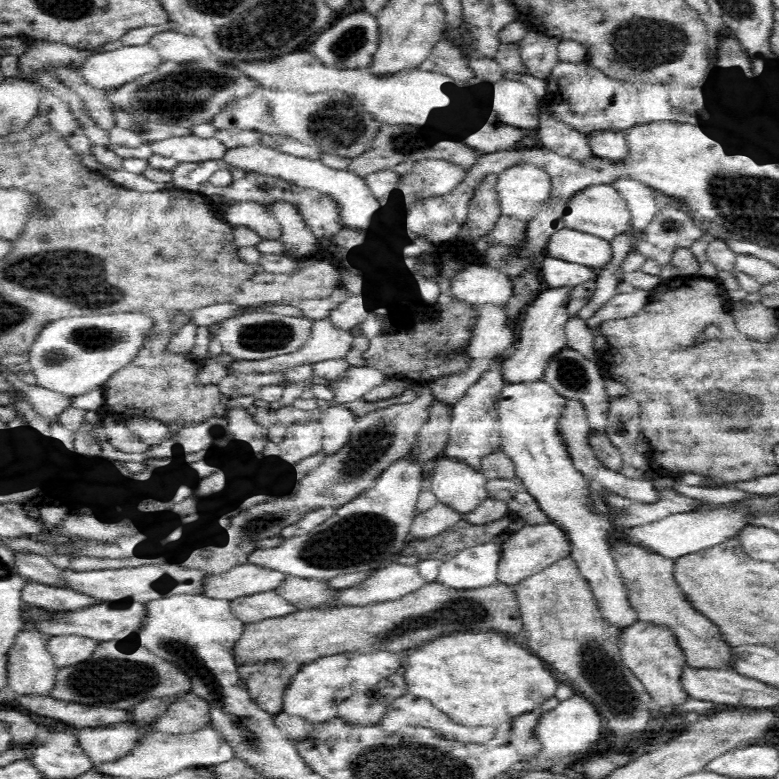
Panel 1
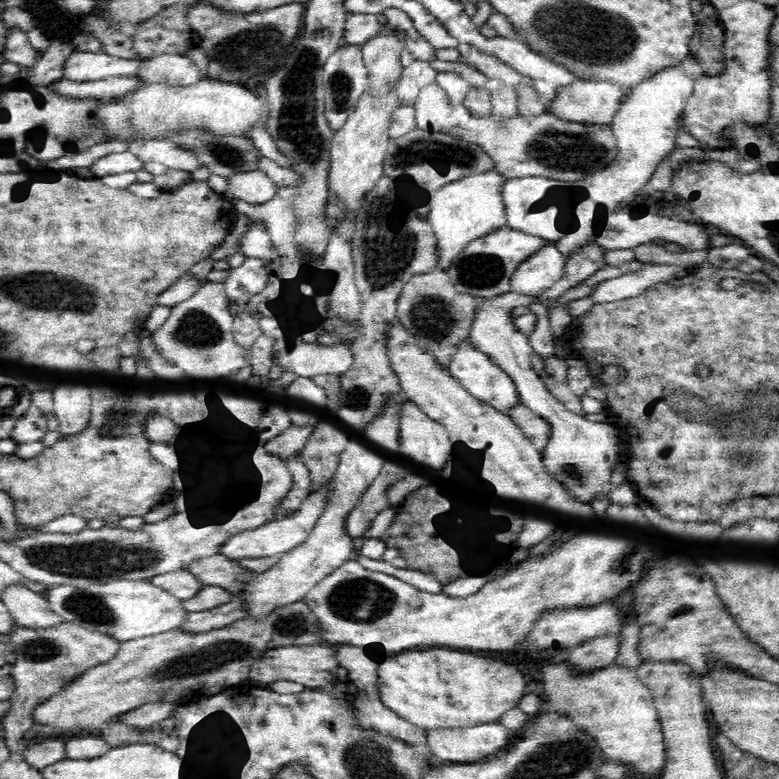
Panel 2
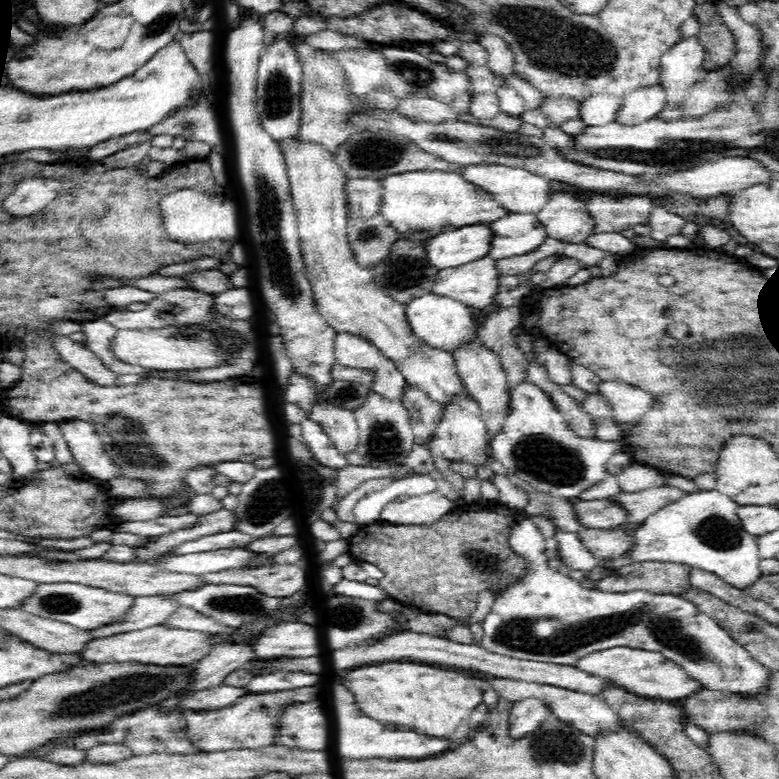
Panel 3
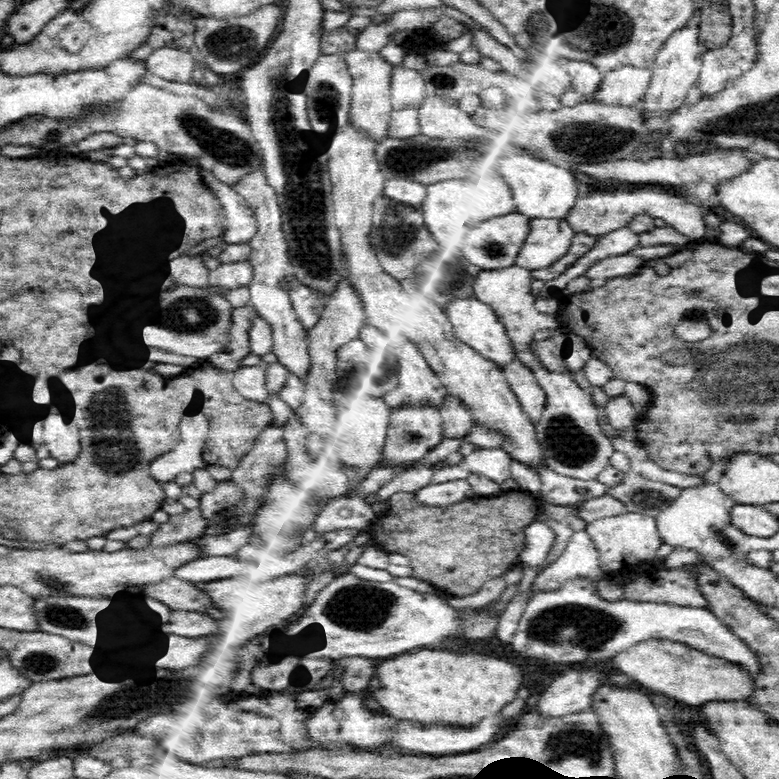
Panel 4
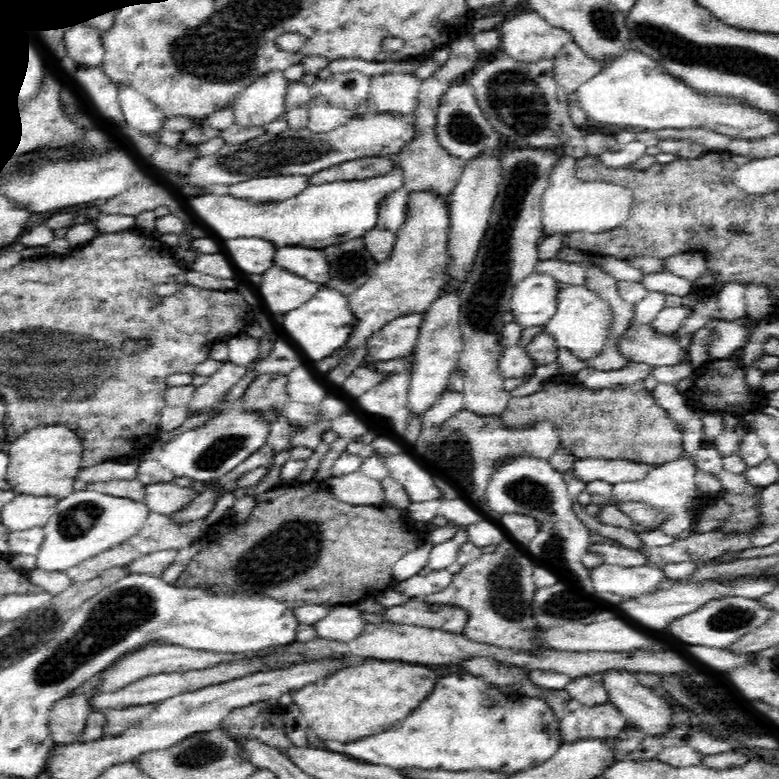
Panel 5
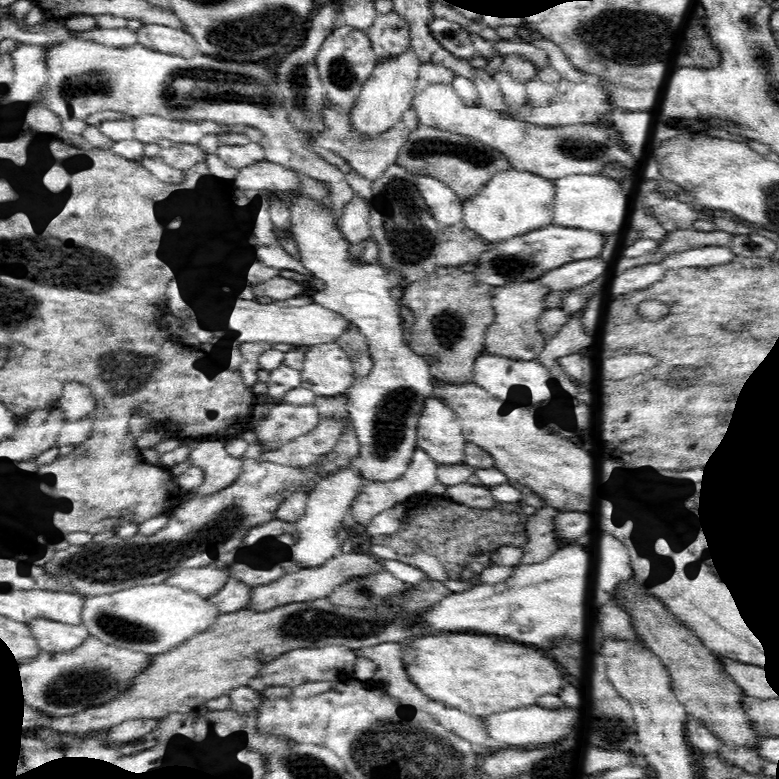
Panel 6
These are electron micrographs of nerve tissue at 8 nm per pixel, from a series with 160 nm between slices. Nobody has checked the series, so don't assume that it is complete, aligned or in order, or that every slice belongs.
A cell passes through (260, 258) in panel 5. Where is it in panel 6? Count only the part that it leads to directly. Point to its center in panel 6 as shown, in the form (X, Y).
(577, 274)

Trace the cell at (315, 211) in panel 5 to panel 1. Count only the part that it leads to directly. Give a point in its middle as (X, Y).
(524, 189)

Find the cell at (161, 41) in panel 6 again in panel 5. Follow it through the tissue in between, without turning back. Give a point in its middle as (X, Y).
(574, 66)

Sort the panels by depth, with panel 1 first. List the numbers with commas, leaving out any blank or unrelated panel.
1, 6, 2, 4, 3, 5

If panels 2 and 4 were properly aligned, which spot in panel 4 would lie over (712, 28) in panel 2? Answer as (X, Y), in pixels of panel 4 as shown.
(717, 13)

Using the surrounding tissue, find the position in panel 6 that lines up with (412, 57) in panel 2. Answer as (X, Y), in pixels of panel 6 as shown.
(417, 60)

